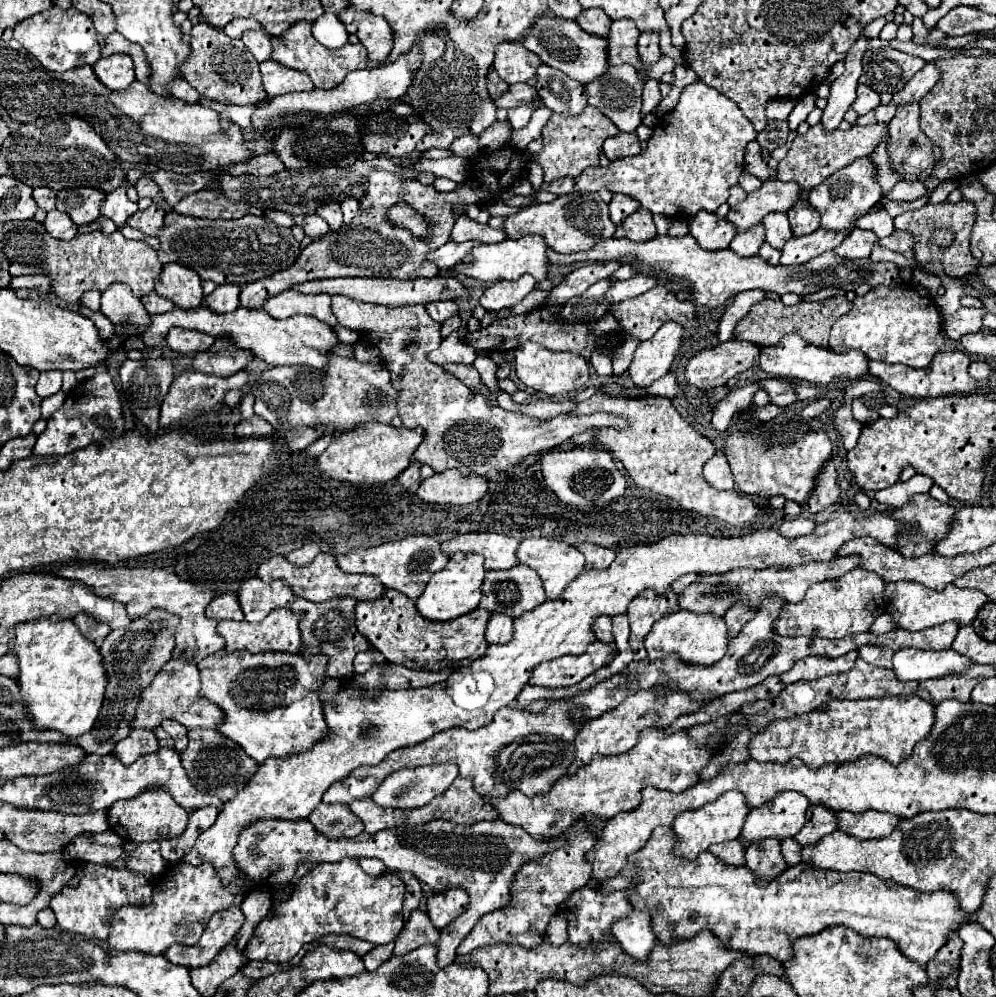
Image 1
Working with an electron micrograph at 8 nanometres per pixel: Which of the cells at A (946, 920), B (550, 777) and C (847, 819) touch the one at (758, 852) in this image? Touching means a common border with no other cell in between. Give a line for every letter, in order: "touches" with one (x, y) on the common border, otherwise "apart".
A: touches (766, 878)
B: apart
C: apart

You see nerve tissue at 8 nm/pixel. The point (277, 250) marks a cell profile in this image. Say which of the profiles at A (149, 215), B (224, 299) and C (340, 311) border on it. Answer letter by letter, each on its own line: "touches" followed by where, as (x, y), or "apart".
A: touches (162, 226)
B: touches (231, 282)
C: apart

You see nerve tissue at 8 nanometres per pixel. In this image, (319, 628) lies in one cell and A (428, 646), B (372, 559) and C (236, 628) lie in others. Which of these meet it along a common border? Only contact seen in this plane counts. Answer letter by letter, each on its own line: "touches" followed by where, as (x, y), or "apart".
A: touches (356, 626)
B: apart
C: touches (298, 626)

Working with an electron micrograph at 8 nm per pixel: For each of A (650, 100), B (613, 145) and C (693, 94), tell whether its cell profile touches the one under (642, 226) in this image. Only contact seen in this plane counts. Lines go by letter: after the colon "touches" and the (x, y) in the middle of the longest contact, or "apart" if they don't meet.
A: apart
B: apart
C: touches (647, 209)

